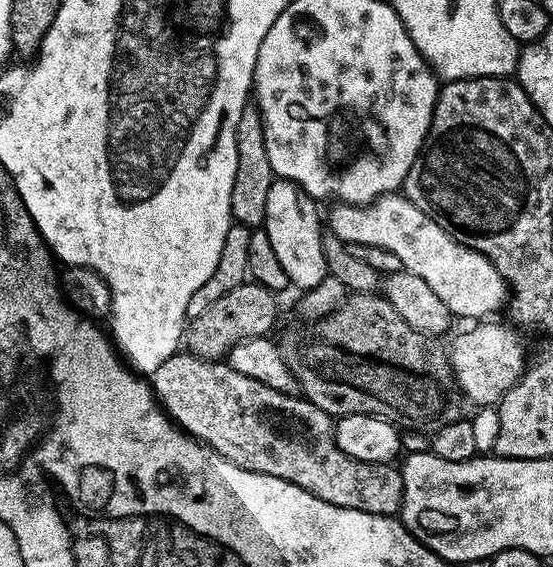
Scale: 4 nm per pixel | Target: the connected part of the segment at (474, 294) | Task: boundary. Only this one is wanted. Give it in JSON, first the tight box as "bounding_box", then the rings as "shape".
{"bounding_box":[327,193,509,320],"shape":[[[402,193],[382,194],[376,202],[369,202],[365,206],[351,206],[348,202],[341,202],[332,207],[329,220],[327,219],[328,229],[332,233],[345,243],[369,244],[395,253],[401,259],[403,269],[413,276],[421,276],[421,280],[425,280],[425,284],[437,292],[437,296],[445,303],[445,308],[449,308],[456,319],[483,320],[494,315],[491,314],[494,310],[499,310],[502,306],[504,309],[509,298],[509,287],[494,264],[483,254],[453,240],[453,236],[441,228],[441,224],[425,216],[425,212],[421,212],[421,208],[417,208],[417,204],[410,202]]]}

